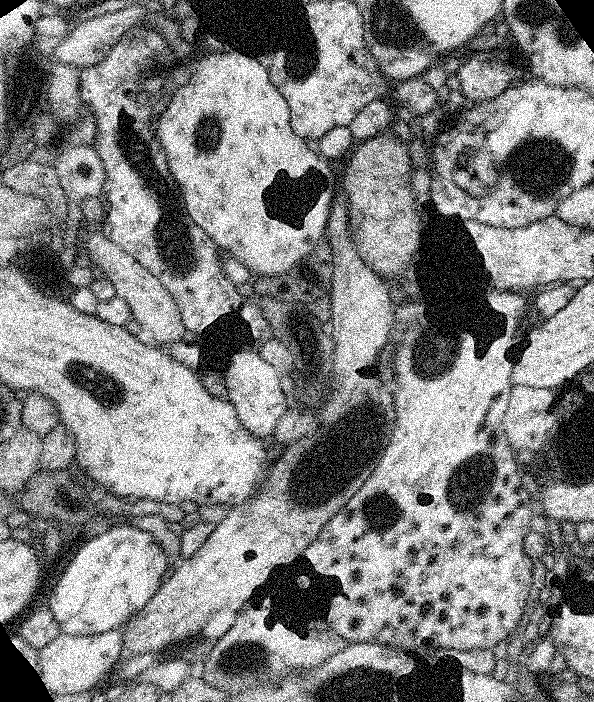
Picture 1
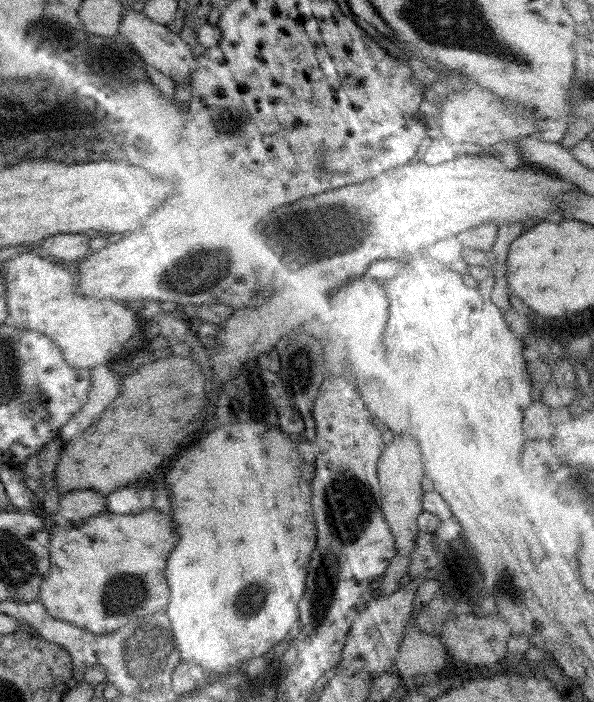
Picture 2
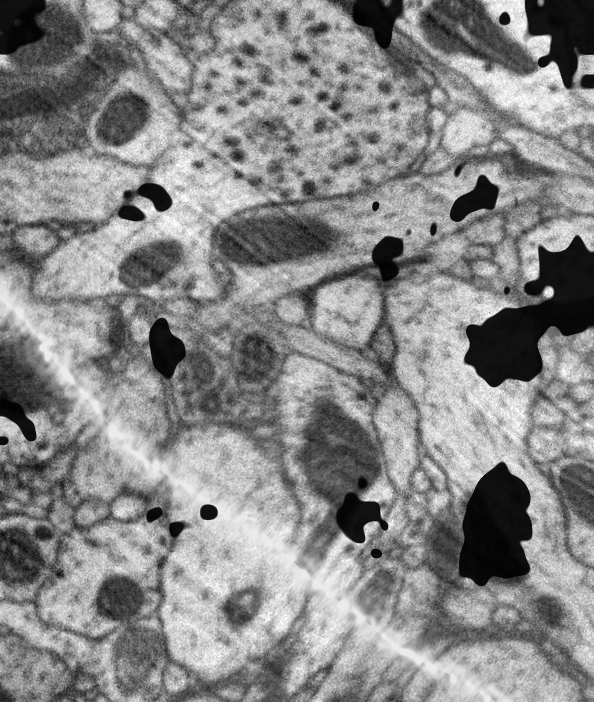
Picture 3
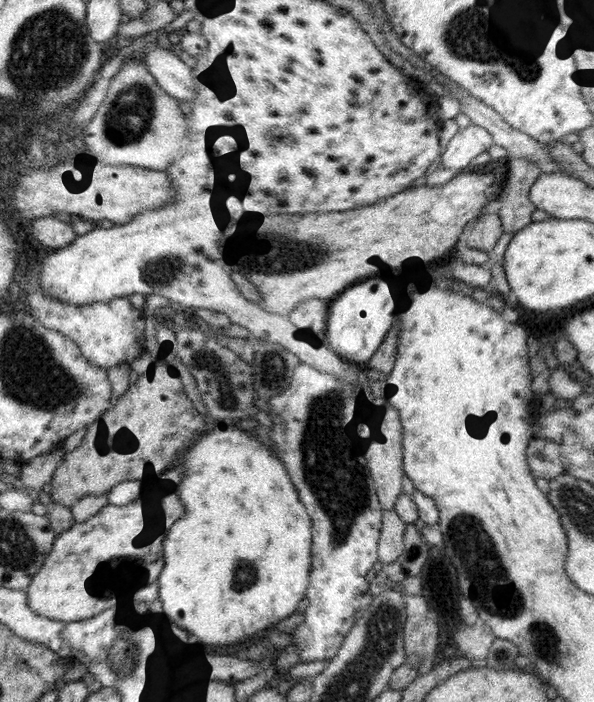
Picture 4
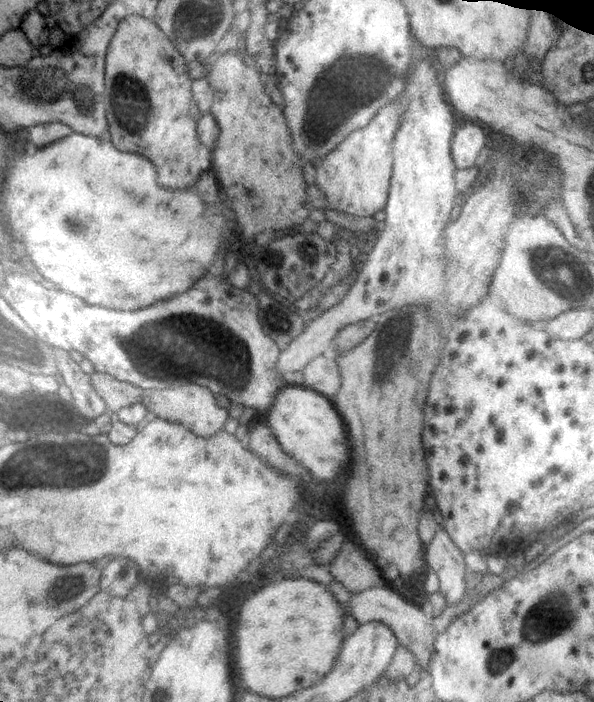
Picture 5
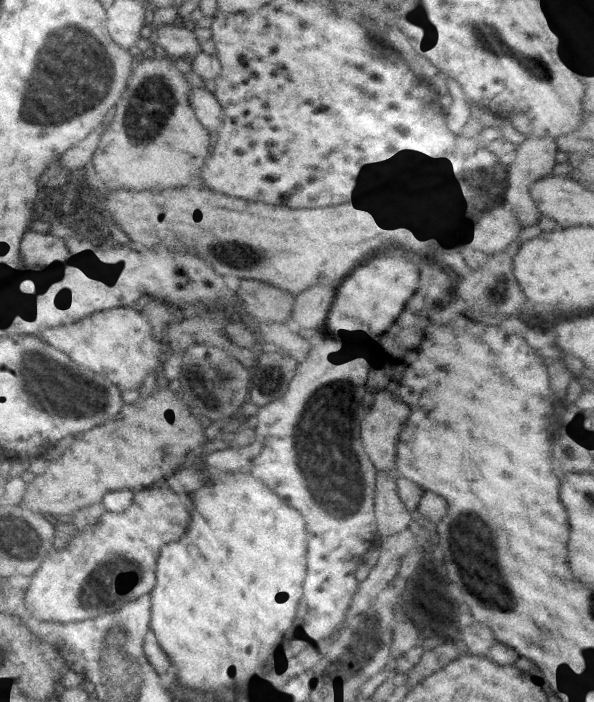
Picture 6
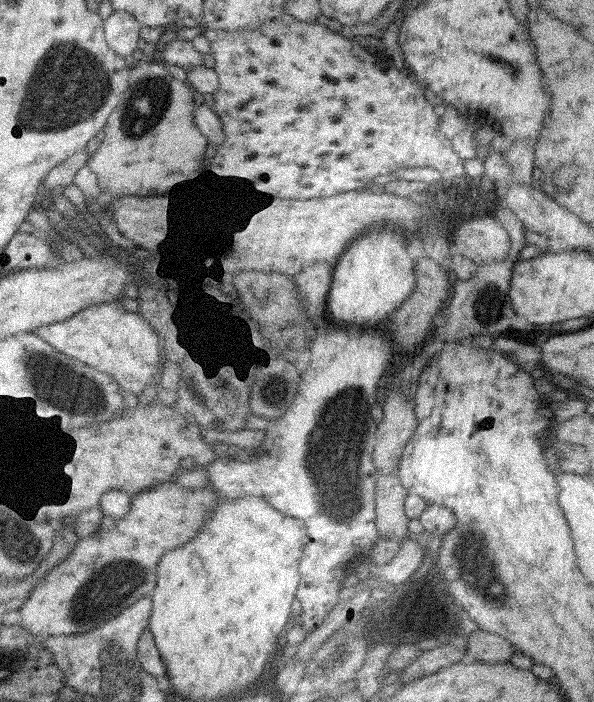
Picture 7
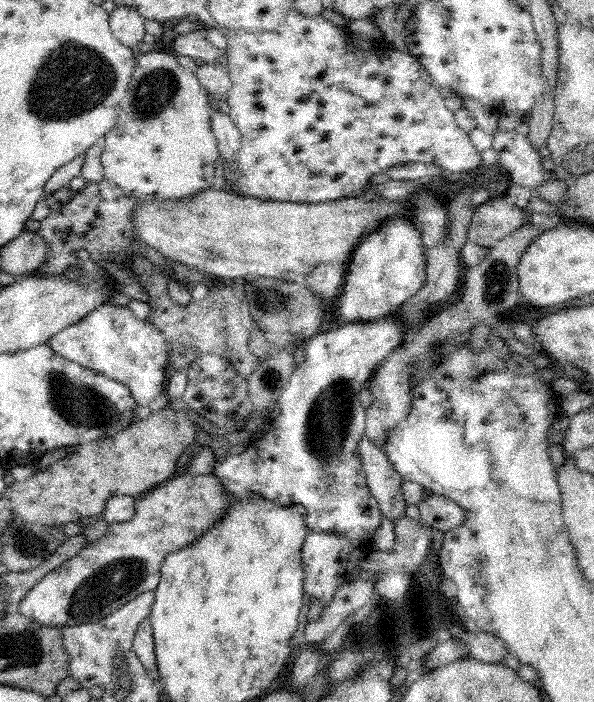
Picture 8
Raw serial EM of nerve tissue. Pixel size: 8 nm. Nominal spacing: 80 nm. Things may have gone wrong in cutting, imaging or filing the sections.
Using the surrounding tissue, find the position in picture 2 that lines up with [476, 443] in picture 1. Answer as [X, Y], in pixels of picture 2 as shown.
[207, 150]

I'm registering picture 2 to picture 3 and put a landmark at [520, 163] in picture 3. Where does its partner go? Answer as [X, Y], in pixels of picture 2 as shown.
[513, 165]

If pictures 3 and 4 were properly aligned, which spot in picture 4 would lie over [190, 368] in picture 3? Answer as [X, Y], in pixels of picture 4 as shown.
[214, 369]

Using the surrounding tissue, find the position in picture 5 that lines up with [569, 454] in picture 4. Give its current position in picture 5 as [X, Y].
[115, 600]

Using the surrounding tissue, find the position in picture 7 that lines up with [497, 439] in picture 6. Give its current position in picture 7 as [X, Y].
[493, 445]

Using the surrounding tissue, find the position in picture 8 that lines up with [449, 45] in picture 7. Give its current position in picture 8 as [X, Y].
[460, 36]

